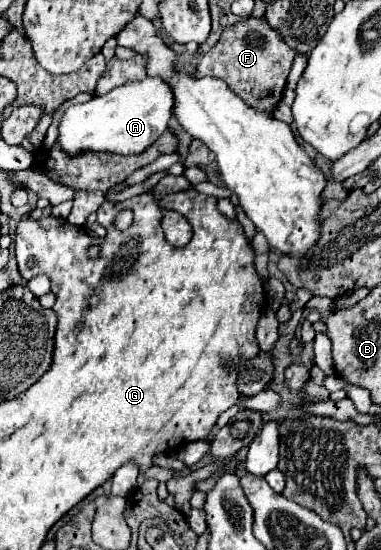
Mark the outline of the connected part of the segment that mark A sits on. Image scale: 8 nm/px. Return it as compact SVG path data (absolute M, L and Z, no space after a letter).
M145 78L141 82L129 82L127 86L113 88L111 92L103 96L93 96L85 104L69 106L59 118L57 144L71 158L83 152L115 152L115 154L125 154L125 156L141 154L167 130L167 122L171 116L173 116L173 92L169 90L169 84L161 82L161 78Z

